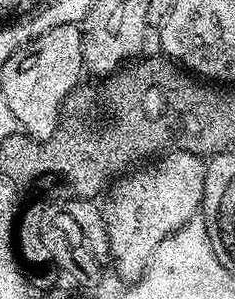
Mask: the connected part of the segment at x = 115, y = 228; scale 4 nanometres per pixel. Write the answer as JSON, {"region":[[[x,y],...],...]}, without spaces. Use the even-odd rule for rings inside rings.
{"region":[[[172,150],[151,162],[145,163],[143,166],[137,167],[131,174],[117,179],[107,189],[102,200],[102,209],[105,228],[109,236],[110,260],[112,264],[116,263],[116,272],[122,279],[128,280],[127,282],[139,280],[140,275],[148,269],[148,264],[152,261],[152,255],[156,247],[170,233],[178,231],[187,220],[193,219],[200,212],[200,204],[204,200],[205,186],[205,161],[189,152]]]}

